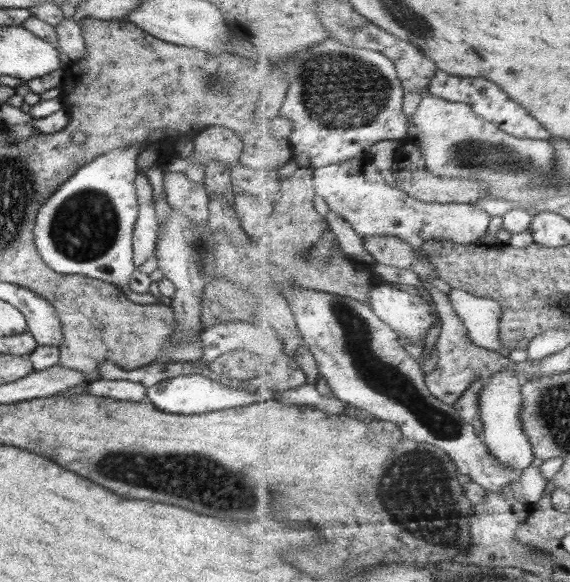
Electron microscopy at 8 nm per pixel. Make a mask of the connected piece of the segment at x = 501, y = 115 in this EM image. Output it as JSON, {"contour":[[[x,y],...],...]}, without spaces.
{"contour":[[[437,69],[435,78],[430,83],[429,93],[442,97],[446,101],[465,103],[472,107],[475,113],[481,118],[492,121],[496,126],[500,126],[505,133],[513,134],[521,139],[543,139],[549,140],[552,135],[546,127],[543,127],[533,114],[530,114],[519,102],[515,102],[504,89],[501,89],[497,82],[485,77],[460,77],[447,74],[445,71]]]}

